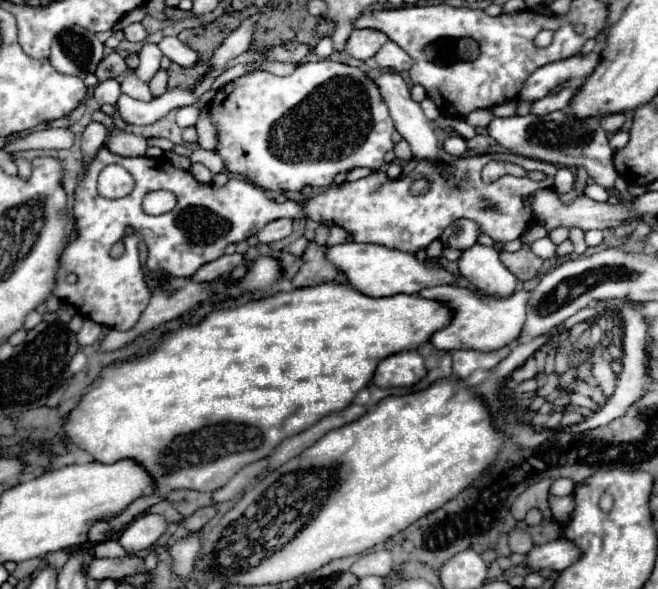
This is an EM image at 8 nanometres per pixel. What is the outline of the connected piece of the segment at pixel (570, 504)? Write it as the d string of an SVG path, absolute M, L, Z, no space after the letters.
M550 495L548 497L548 505L552 509L552 515L558 517L560 523L566 523L574 511L574 497L554 497Z

